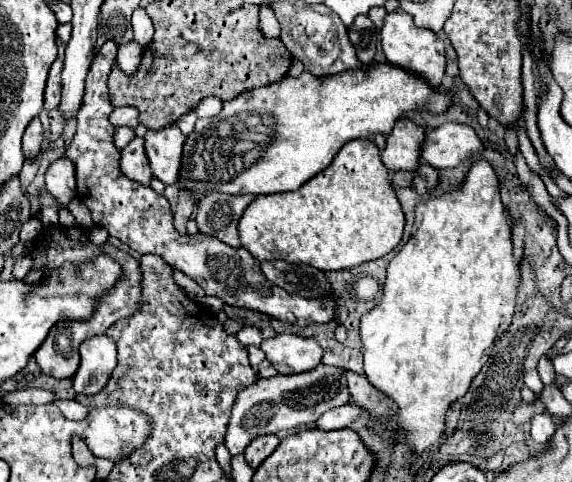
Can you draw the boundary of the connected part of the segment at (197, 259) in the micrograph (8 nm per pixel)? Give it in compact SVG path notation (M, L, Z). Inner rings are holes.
M106 40L102 48L96 52L94 62L90 66L90 76L86 82L86 94L82 110L78 112L78 130L74 134L72 144L66 148L64 158L68 158L76 168L76 194L82 202L90 208L94 224L108 230L110 236L118 238L120 242L128 244L132 250L140 254L156 254L168 266L184 272L186 276L194 278L208 296L216 296L230 306L248 308L264 312L276 320L292 322L298 326L306 326L310 322L330 322L334 318L336 300L330 298L328 304L318 300L308 300L298 294L288 294L280 286L268 282L262 274L256 260L240 246L238 240L238 220L244 208L254 198L252 194L246 196L232 196L224 192L210 192L198 200L198 234L180 234L172 222L172 210L164 196L156 194L150 186L142 186L120 172L120 150L114 146L114 132L116 126L110 124L110 114L114 106L108 96L108 72L114 62L116 44ZM220 238L220 240L218 240ZM226 244L230 246L226 246ZM234 246L234 248L232 248Z

